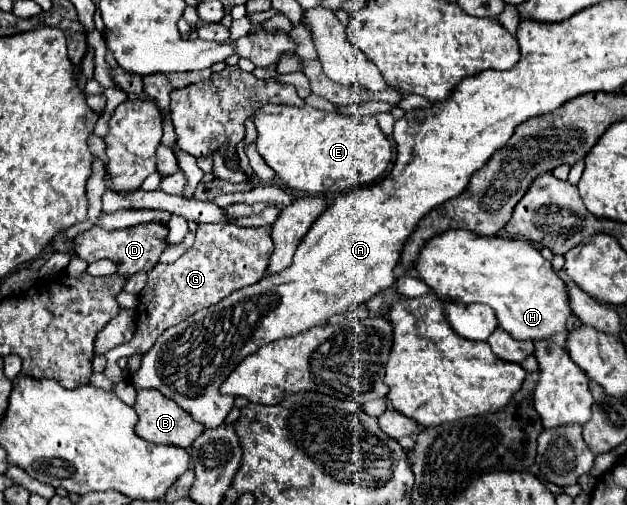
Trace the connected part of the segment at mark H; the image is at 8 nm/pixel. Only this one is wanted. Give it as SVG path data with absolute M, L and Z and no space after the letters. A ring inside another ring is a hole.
M450 230L426 242L416 270L442 298L458 304L478 302L490 306L496 312L500 328L516 340L550 340L556 334L568 332L566 322L574 320L568 286L532 242Z

